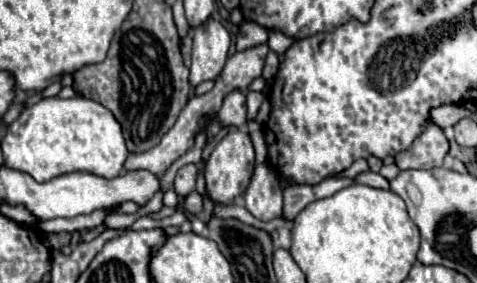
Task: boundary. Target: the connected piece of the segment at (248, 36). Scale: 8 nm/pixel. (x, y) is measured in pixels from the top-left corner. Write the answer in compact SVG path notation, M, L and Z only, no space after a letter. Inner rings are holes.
M244 22L240 26L240 32L238 32L238 38L236 38L236 48L238 50L246 50L246 48L252 48L252 46L258 46L258 44L264 44L268 40L268 30L258 26L256 22Z

